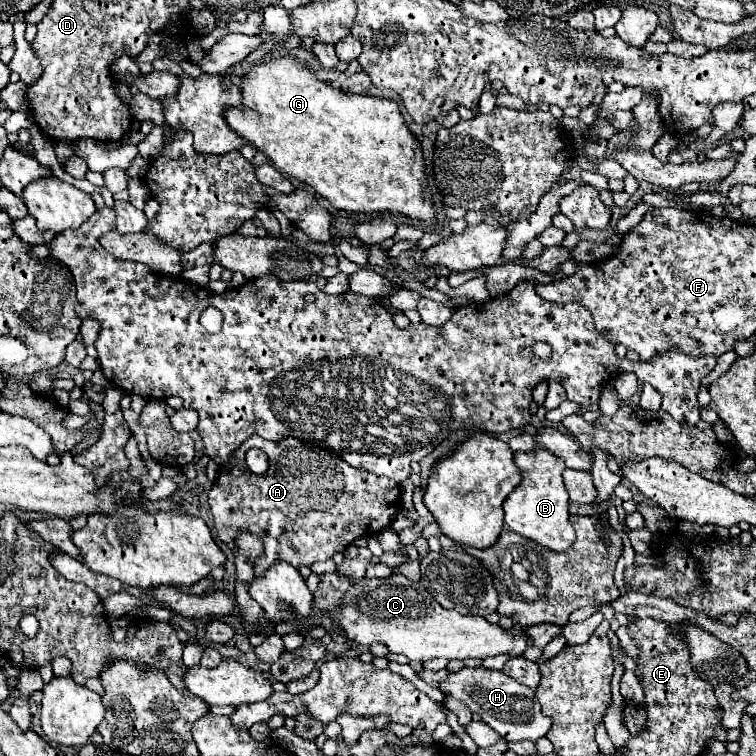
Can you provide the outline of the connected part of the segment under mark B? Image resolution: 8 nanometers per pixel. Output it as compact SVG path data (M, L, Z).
M539 446L529 454L515 454L515 464L521 470L523 480L503 502L505 526L553 552L567 550L573 544L573 526L569 522L567 512L569 496L561 478L565 464L561 462L561 458L553 456L549 450Z

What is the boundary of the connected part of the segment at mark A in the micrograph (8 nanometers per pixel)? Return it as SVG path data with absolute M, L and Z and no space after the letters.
M259 434L257 448L261 448L269 458L269 470L265 474L253 474L247 468L241 452L235 452L229 462L219 466L217 482L209 492L209 506L215 518L217 536L229 548L233 548L237 530L249 530L261 538L265 546L265 556L253 562L255 574L265 574L265 570L269 570L269 566L279 560L289 562L293 568L301 568L303 564L311 566L319 560L329 560L333 558L333 554L345 552L355 538L373 536L377 534L377 530L391 526L401 510L401 488L397 482L385 476L375 476L361 468L353 468L329 450L323 450L299 438L283 438L279 442L271 442L263 440Z

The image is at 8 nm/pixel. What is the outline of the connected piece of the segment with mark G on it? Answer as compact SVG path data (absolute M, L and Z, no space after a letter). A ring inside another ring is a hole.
M291 56L275 58L255 66L243 76L243 108L225 112L225 120L249 144L259 148L287 176L309 184L317 194L327 198L333 208L353 214L399 212L411 220L435 226L435 206L425 198L427 172L423 148L417 136L407 128L397 102L335 90L315 78L301 62Z

